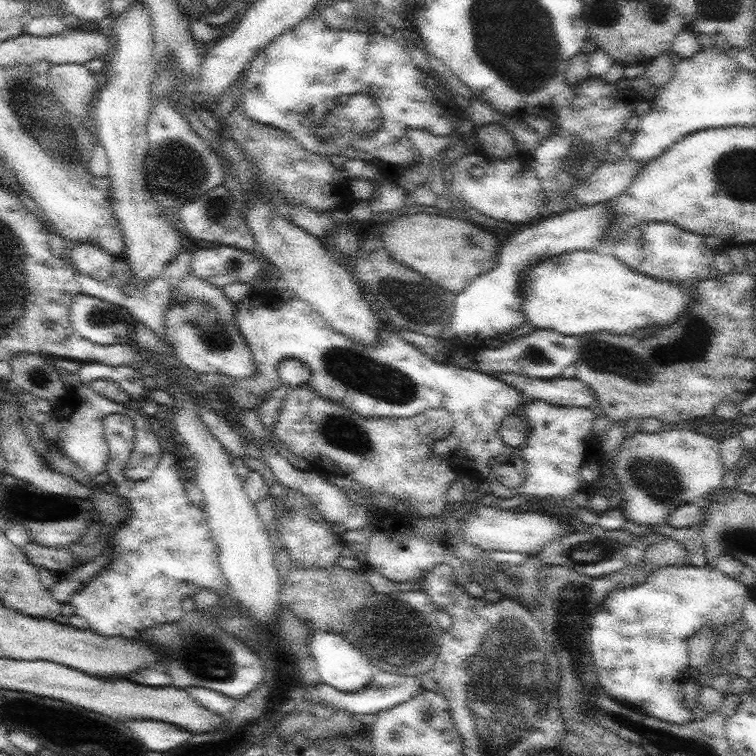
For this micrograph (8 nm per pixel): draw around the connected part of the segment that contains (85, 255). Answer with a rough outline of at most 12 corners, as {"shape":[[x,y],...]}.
{"shape":[[91,242],[68,246],[79,275],[106,281],[115,255]]}

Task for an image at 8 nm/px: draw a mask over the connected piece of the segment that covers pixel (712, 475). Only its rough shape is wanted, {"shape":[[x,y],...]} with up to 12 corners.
{"shape":[[636,430],[608,497],[636,524],[667,524],[726,474],[707,430]]}

